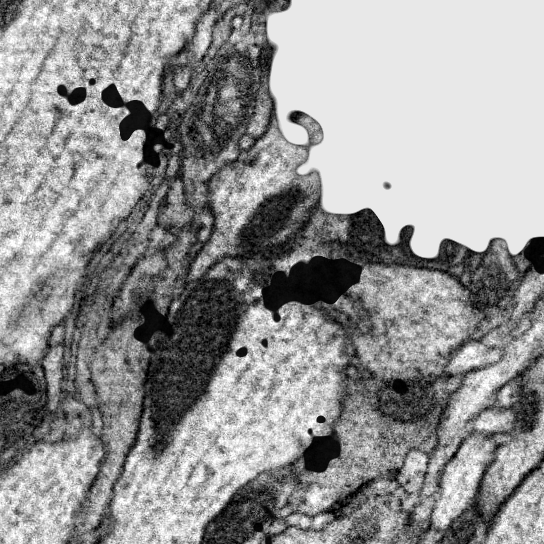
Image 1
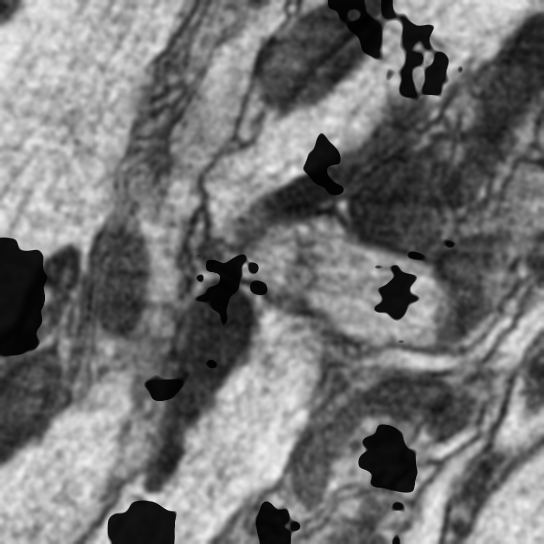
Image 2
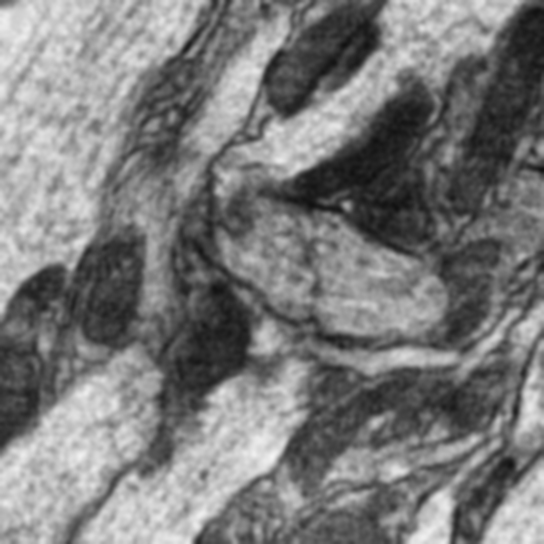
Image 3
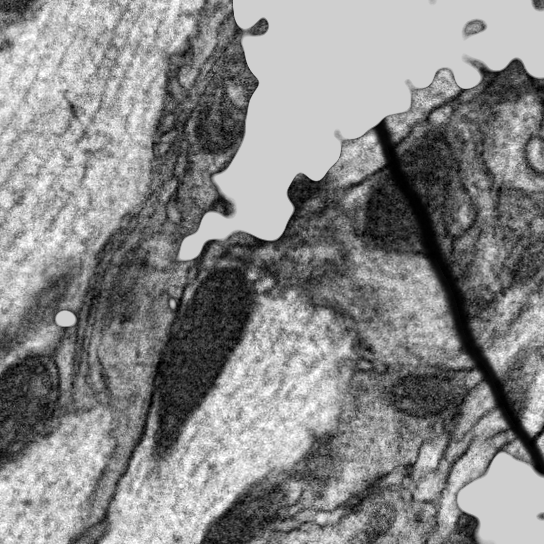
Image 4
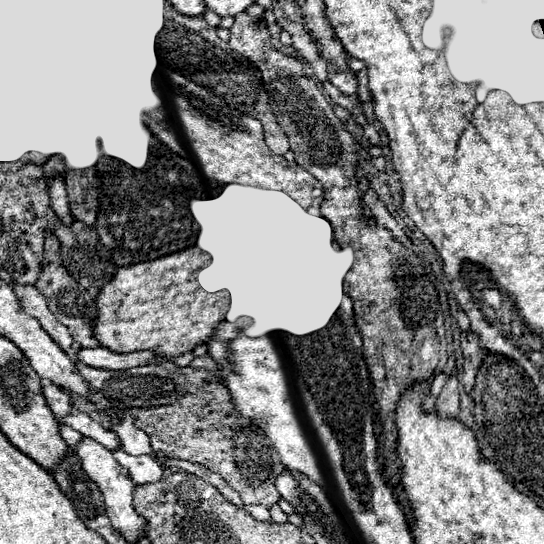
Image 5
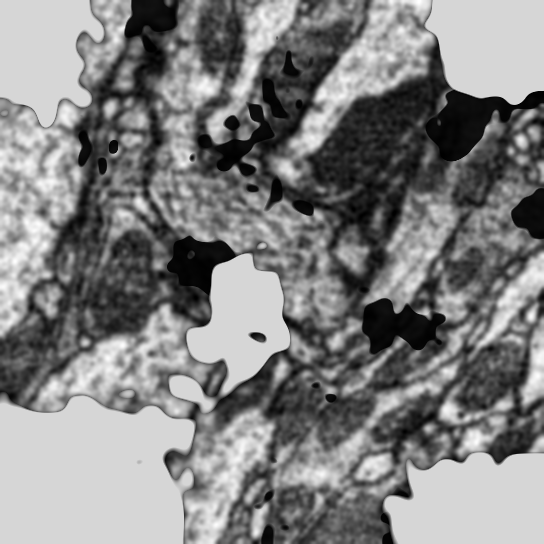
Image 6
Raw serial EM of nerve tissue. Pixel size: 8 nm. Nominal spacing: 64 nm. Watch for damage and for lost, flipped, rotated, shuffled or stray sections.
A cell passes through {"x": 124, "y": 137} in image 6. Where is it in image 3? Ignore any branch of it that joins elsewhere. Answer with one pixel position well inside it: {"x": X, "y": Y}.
{"x": 153, "y": 125}

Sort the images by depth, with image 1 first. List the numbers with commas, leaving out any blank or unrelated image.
1, 4, 5, 2, 3, 6

